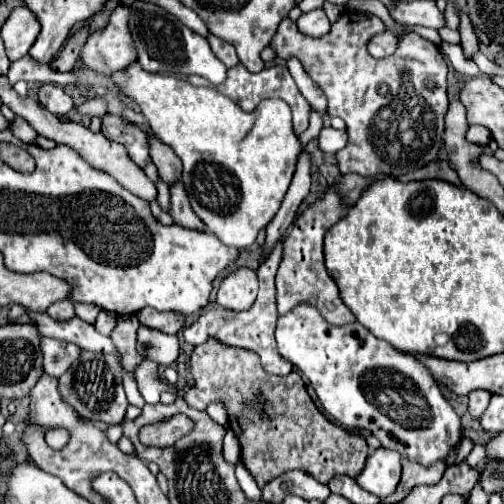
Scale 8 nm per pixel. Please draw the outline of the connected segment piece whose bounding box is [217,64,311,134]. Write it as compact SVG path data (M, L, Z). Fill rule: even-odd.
M237 64L231 70L227 70L227 80L223 84L219 84L217 90L221 94L225 94L227 98L231 98L235 104L239 104L245 112L253 112L257 108L257 104L261 100L265 100L265 98L281 98L291 108L291 114L293 114L293 132L301 134L309 126L309 112L311 112L311 108L309 108L307 100L301 96L295 80L291 78L291 74L287 70L287 66L283 66L283 64L275 64L275 66L263 68L259 74L251 74L243 64Z

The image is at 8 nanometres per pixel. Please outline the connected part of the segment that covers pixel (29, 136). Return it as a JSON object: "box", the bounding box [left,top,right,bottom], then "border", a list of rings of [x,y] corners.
{"box":[11,118,37,144],"border":[[[15,118],[11,124],[11,132],[21,140],[21,142],[29,142],[29,144],[37,144],[37,132],[31,130],[31,126],[27,126],[23,122],[23,118]]]}

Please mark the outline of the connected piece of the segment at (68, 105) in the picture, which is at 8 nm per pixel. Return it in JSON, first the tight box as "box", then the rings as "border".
{"box":[39,84,75,116],"border":[[[43,84],[41,86],[39,102],[55,116],[67,116],[75,106],[71,96],[67,96],[65,90],[61,86],[55,86],[55,84]]]}

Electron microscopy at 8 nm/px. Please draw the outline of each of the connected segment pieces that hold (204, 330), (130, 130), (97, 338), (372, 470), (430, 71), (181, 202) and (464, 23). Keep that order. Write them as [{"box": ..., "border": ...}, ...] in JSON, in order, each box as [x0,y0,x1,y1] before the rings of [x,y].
[{"box":[183,242,293,376],"border":[[[283,242],[275,244],[271,256],[259,266],[257,274],[259,274],[259,294],[255,304],[249,310],[243,312],[235,312],[235,310],[227,310],[227,308],[209,308],[203,310],[203,314],[189,326],[183,330],[185,342],[189,342],[191,346],[199,346],[203,342],[207,342],[209,338],[225,344],[225,346],[233,346],[233,348],[245,348],[245,350],[253,350],[261,356],[261,364],[269,374],[277,374],[277,376],[287,376],[293,370],[293,364],[287,362],[279,352],[277,352],[277,342],[275,342],[275,322],[277,322],[277,304],[275,304],[275,274],[277,268],[281,264],[283,258]]]},{"box":[103,116,151,170],"border":[[[105,116],[103,118],[103,134],[127,148],[129,158],[143,170],[151,158],[149,158],[149,138],[143,130],[139,130],[135,124],[129,124],[117,116]]]},{"box":[25,308,115,354],"border":[[[25,308],[25,314],[31,318],[31,322],[39,328],[39,332],[43,336],[73,342],[73,344],[77,344],[83,350],[115,354],[115,346],[113,346],[111,338],[99,334],[93,324],[83,322],[77,316],[71,318],[71,320],[67,320],[67,322],[57,322],[47,312],[33,312],[33,310]]]},{"box":[355,448,401,498],"border":[[[377,448],[375,452],[369,454],[365,468],[361,470],[361,474],[355,480],[363,490],[367,490],[379,498],[387,498],[389,494],[395,492],[399,478],[401,478],[399,452],[387,450],[387,448]]]},{"box":[271,10,447,176],"border":[[[345,10],[339,20],[331,26],[331,32],[323,38],[311,38],[305,34],[299,34],[295,22],[283,20],[275,38],[271,40],[271,46],[277,52],[277,58],[289,60],[297,58],[309,78],[323,90],[329,102],[329,116],[339,116],[347,124],[347,146],[335,154],[337,166],[341,174],[361,174],[361,176],[373,176],[373,174],[407,174],[413,170],[423,168],[431,160],[437,158],[437,152],[443,144],[443,132],[445,132],[445,114],[447,114],[447,58],[441,54],[441,50],[421,38],[415,32],[409,32],[403,36],[403,42],[399,42],[399,48],[391,58],[371,58],[367,54],[367,38],[371,34],[377,34],[379,30],[385,30],[385,24],[373,16],[363,12]]]},{"box":[171,182,205,230],"border":[[[177,182],[175,186],[171,186],[171,216],[175,220],[175,224],[189,228],[189,230],[205,230],[203,222],[199,222],[197,214],[191,210],[189,206],[189,198],[183,190],[183,184]]]},{"box":[459,12,477,56],"border":[[[461,12],[461,28],[459,28],[459,34],[461,34],[461,46],[463,46],[463,52],[467,56],[471,56],[473,52],[477,52],[477,36],[471,28],[471,20],[467,14]]]}]

